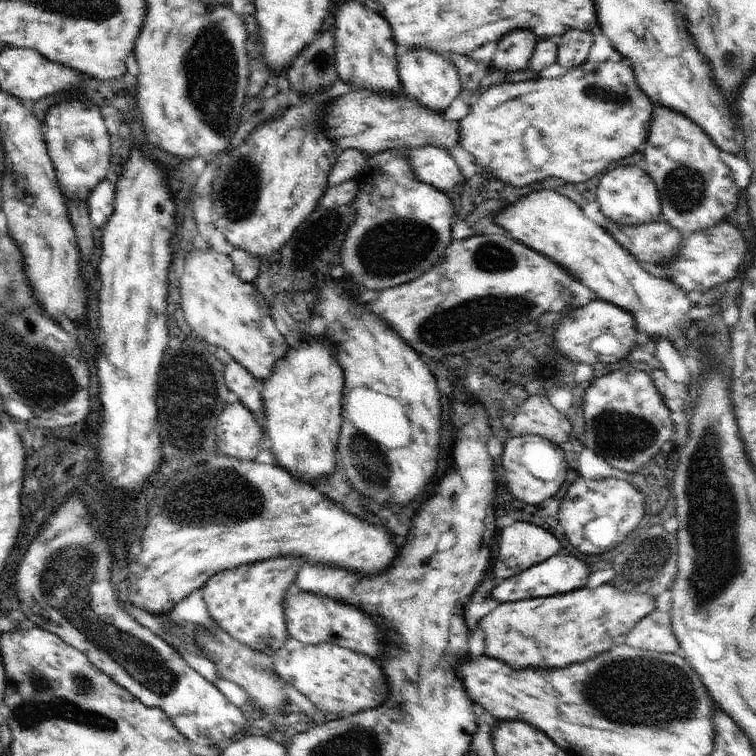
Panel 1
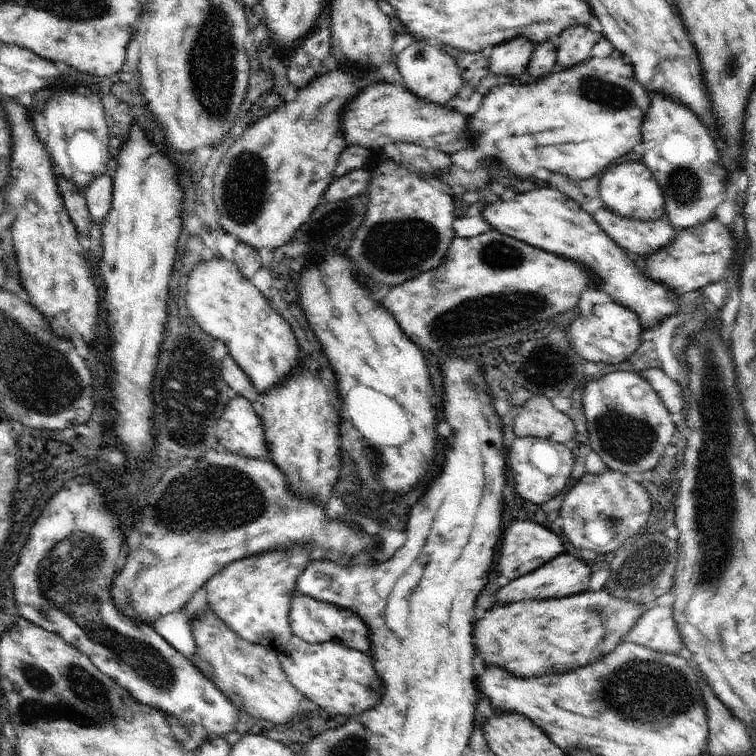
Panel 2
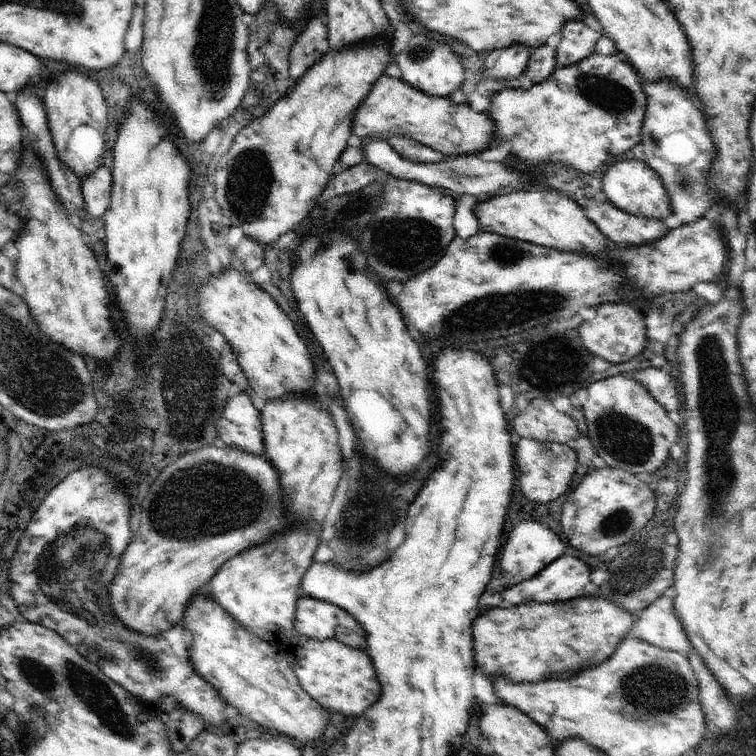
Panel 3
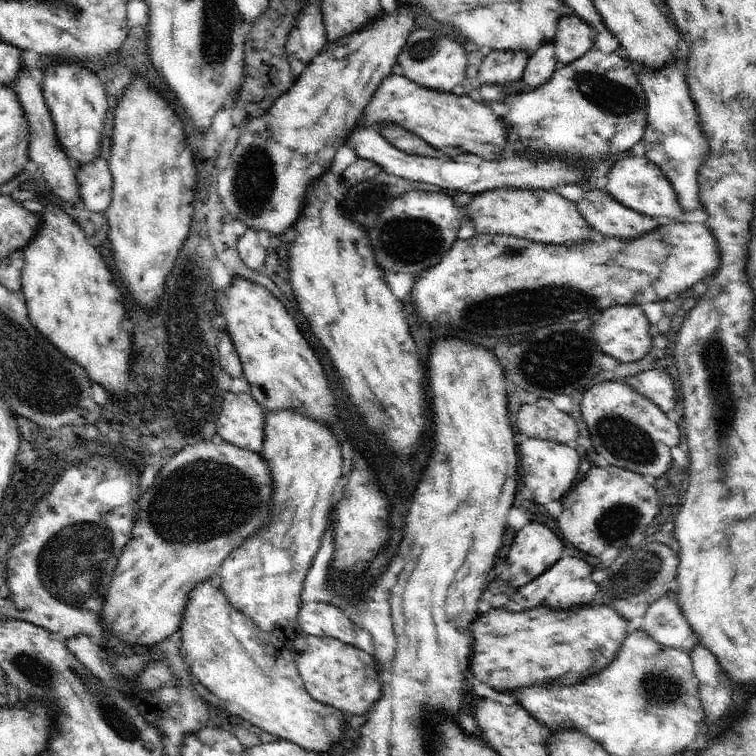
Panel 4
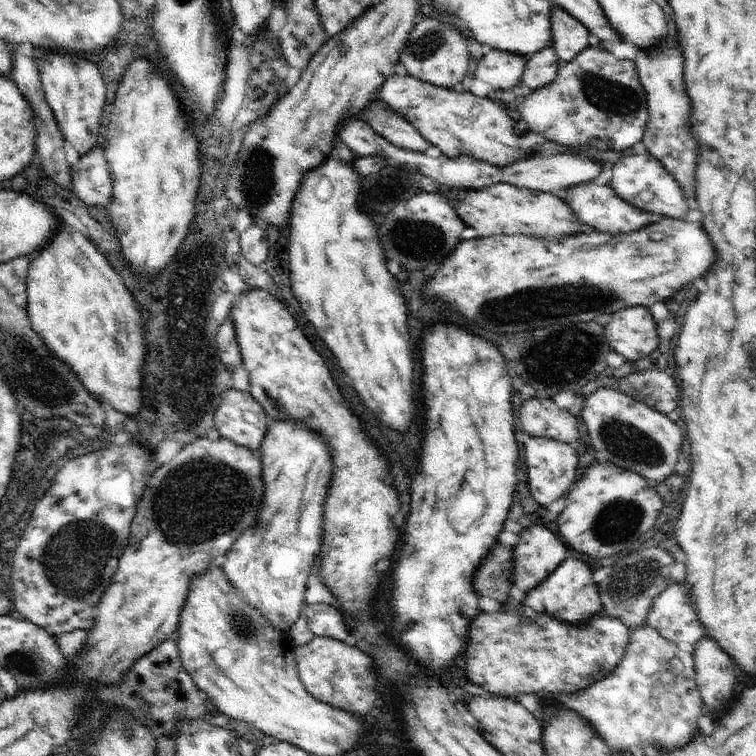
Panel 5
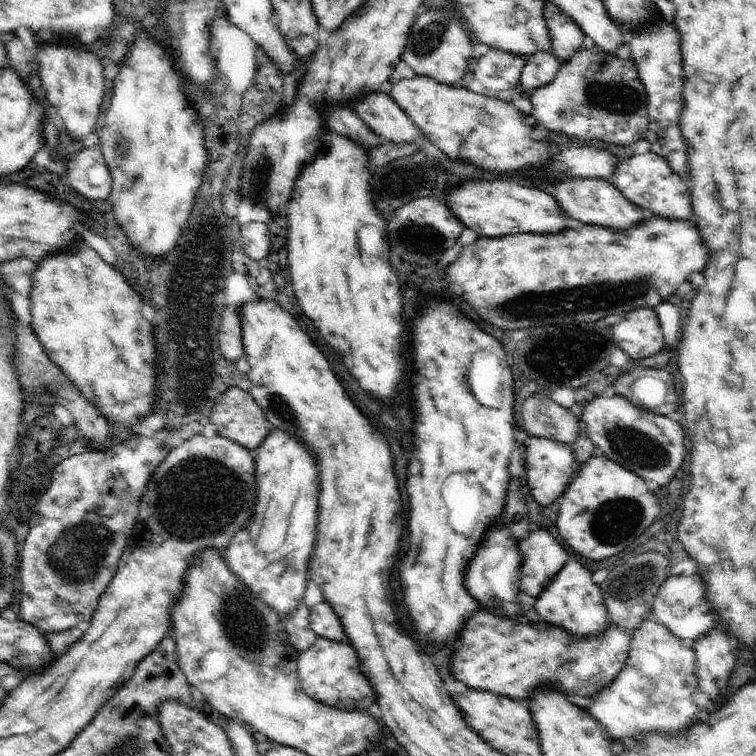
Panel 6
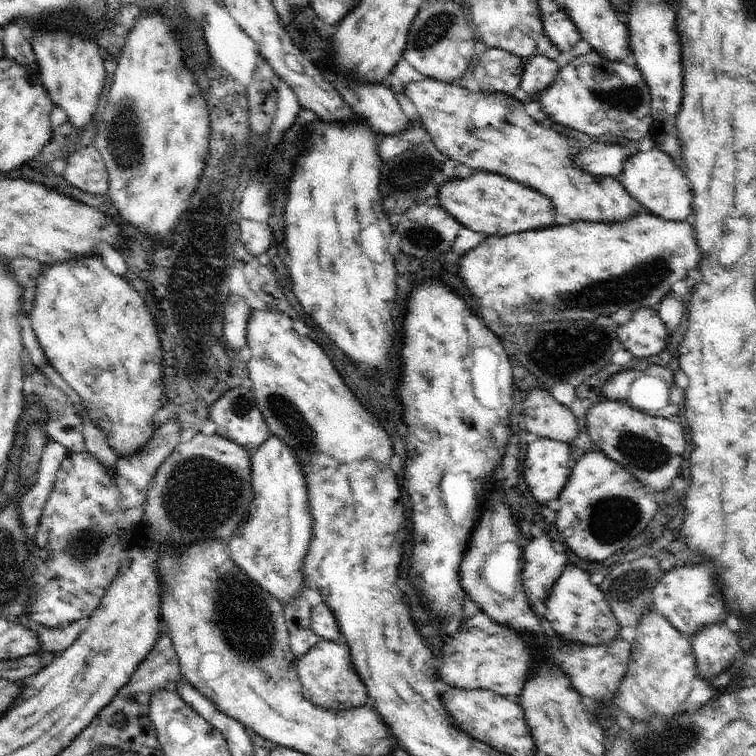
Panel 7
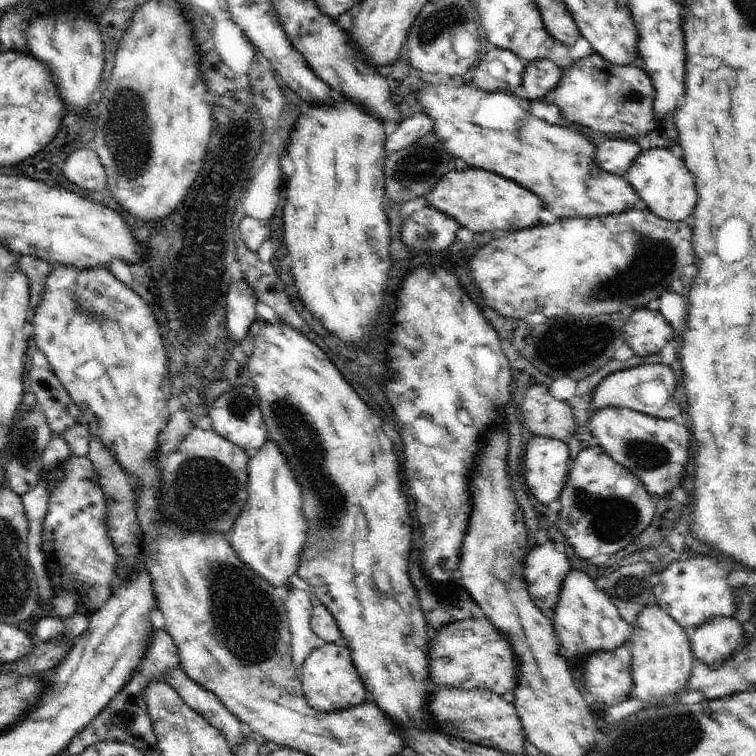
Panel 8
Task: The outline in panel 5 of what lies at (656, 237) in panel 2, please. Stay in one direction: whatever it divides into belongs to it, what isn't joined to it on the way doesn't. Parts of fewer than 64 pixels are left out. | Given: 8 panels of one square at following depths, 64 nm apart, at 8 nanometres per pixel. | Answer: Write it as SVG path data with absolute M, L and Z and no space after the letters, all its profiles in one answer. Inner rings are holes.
M584 182L582 184L576 184L576 186L570 186L566 188L566 192L569 191L568 196L562 199L570 210L576 214L576 218L585 225L591 226L598 232L608 232L610 234L632 234L636 230L646 228L649 224L658 222L661 216L640 210L631 204L628 204L626 200L622 200L612 190L610 184L598 186L595 183Z

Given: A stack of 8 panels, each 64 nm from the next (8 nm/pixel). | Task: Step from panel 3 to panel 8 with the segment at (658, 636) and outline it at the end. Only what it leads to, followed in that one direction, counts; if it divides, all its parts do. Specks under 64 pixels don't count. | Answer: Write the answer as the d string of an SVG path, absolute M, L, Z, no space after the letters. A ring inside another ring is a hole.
M694 556L685 561L668 565L660 576L660 582L653 588L656 603L666 610L682 628L689 632L716 617L732 616L736 612L734 590L726 584L728 570L718 568L718 560L710 556Z

